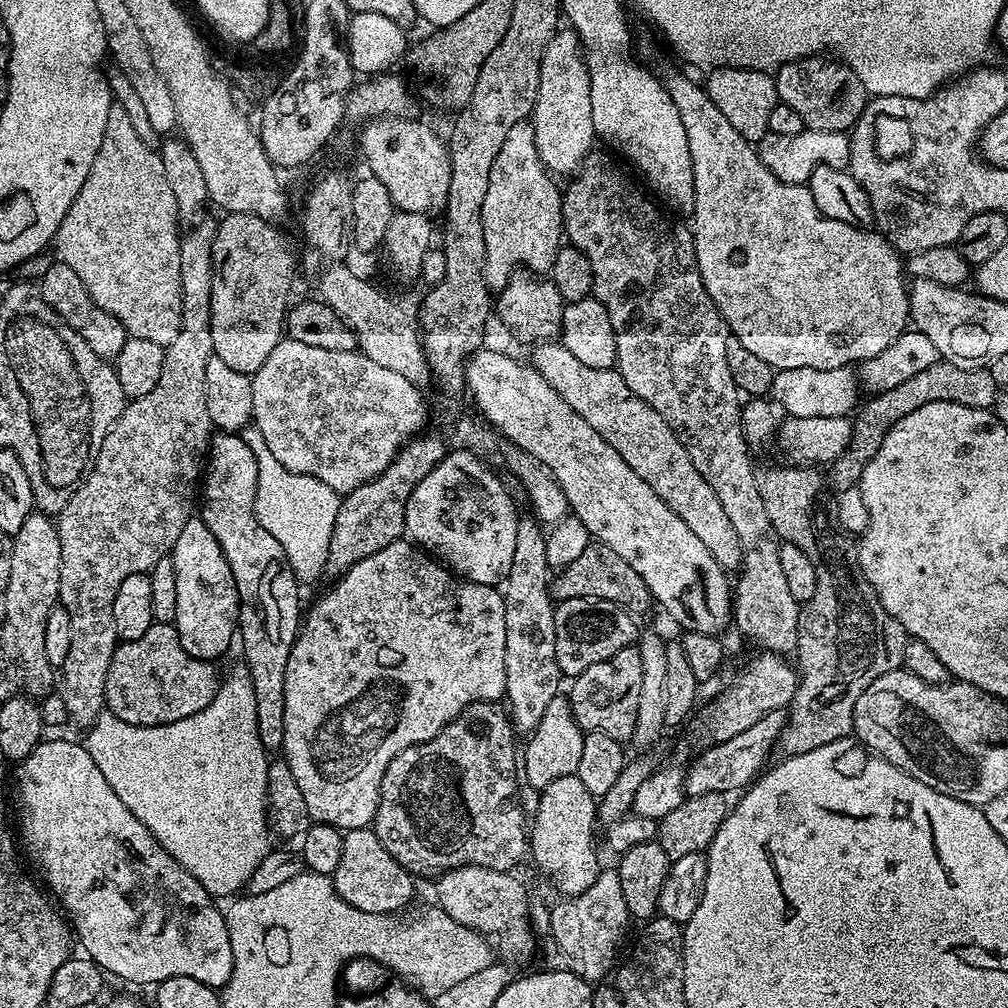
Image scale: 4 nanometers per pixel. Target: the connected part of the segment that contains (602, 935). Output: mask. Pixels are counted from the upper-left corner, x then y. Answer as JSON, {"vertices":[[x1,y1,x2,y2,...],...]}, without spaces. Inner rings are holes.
{"vertices":[[603,869,594,884,580,895,563,897,550,914,550,930,555,947,564,958,567,971,597,984,615,967,620,948,632,924,629,907,622,895,619,871]]}

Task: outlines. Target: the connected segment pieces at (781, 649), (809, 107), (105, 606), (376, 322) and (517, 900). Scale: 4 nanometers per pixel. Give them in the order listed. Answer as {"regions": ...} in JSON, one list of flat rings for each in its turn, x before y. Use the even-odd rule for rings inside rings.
{"regions":[[[593,150,588,153,587,158,581,162,580,169,567,181,567,184,568,189,565,187,562,192,564,202,564,236,567,243,571,247,577,248,578,251,584,252,590,262,592,290,595,299,600,300,606,306,606,310,610,314,610,326,614,326,614,334,616,335,616,368,622,374,622,378,626,378,626,386,630,386,630,390,634,390,634,394,638,394,638,398,642,398,650,406,654,406,654,410,658,410,658,414,662,414,662,418,666,418,666,422,674,430,674,434,680,439,682,446,686,446,686,454,690,454,694,466,698,466,698,474,702,474,702,478,706,478,706,482,710,482,710,490,714,490,714,494,718,494,718,502,722,502,722,510,726,510,726,515,730,517,730,523,734,525,734,531,738,533,738,542,740,543,738,575,740,575,740,581,735,581,734,584,734,624,737,624,760,647,757,649,763,650,768,654,775,654,785,658,791,657,798,646,798,614,802,606,790,595,790,589,782,571,782,558,780,557,781,541,778,539,776,531,772,528,770,514,766,514,766,505,762,502,757,469,752,469,752,456,748,453,750,444,744,438,744,427,740,421,742,393,736,387,734,378,730,378,730,365,726,362,726,342,730,339,728,323,726,323,722,318,722,314,714,306,710,294,706,294,706,286,702,282,700,271,698,270,698,262,696,261,692,229,687,223,675,224,671,220,671,218,673,219,671,215,668,215,668,217,663,216,660,212,656,212,657,201,655,199,652,199,653,201,648,200,649,193,643,187,640,189,606,153,599,152,599,150]],[[824,54,803,56,800,60,781,64,775,69,774,79,780,103,796,111,805,129,813,132,848,132,858,122,870,99,854,70,850,70,839,59]],[[204,218,193,223,189,232,187,229,183,233,180,242,182,322,178,338,174,338,174,342,167,344,164,349,162,378,158,378,158,386,154,386,150,394,142,394,142,398,125,403,124,413,108,429,102,450,98,450,90,478,82,482,74,498,66,502,56,520,62,546,58,604,70,614,70,630,74,630,70,654,66,654,66,662,58,676,58,692,60,688,64,708,81,730,91,728,106,708,106,670,110,670,110,658,118,643,114,630,114,598,118,594,118,586,122,586,123,580,130,578,130,574,151,573,153,566,171,553,186,522,194,519,194,509,198,504,198,481,214,435,210,410,206,410,206,362,213,355,210,342,210,290,216,226,215,219]],[[332,262,320,276,319,299,330,306,342,317,356,336,359,351,366,358,386,366,395,373,402,374,407,381,417,386,424,386,433,379,432,369,428,367,428,355,424,353,424,342,417,321,412,320,387,296,379,292,368,280,355,276,344,264]],[[471,864,444,872,435,884,438,907,462,926,470,926,493,941,500,940,498,952,504,955,501,957,505,961,523,962,531,958,536,940,532,937,532,924,528,921,528,892,516,874]]]}

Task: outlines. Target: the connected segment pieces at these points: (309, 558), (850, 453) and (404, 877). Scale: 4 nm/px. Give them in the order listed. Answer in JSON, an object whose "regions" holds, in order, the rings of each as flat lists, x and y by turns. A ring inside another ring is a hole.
{"regions":[[[255,426,243,429,242,435,246,446,254,450,254,458,258,462,258,490,256,491,258,522,262,522,262,526,266,526,266,530,270,530,270,534,274,534,274,538,282,542,287,567,294,570,297,580,307,582,307,580,321,579,324,576,326,554,330,550,330,534,334,534,334,518,338,518,338,506,342,496,318,478,302,473,292,473,286,466,282,466,282,463,270,454,265,439]],[[945,362,922,370,922,374,914,374,914,378,902,382,902,386,894,386,894,390,869,395,867,397,868,404,861,403,852,420,850,446,830,465,830,471,832,471,832,476,830,472,831,487,837,493,839,493,838,491,848,492,851,488,853,491,860,483,860,475,866,462,870,462,870,458,874,458,878,446,882,446,882,438,886,438,892,424,913,410,918,410,918,406,926,406,926,402,958,402,975,408,992,408,995,405,997,395,996,383,994,378,990,378,987,367,963,369]],[[371,827,350,828,344,832,342,858,331,877,341,898,358,910,366,910,366,914,396,914,412,900,412,873,401,866,382,842,378,842]]]}

